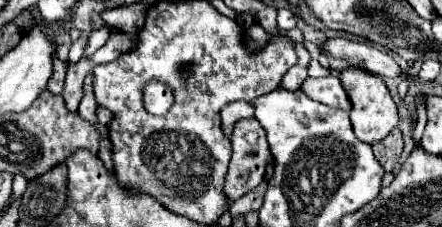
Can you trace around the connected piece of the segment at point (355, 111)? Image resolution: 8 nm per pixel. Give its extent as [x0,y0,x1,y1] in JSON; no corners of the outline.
[340,67,400,143]

